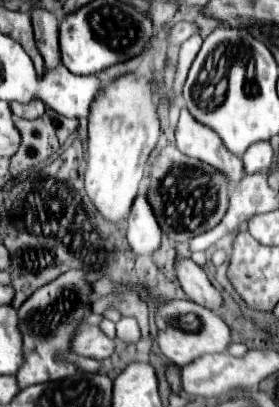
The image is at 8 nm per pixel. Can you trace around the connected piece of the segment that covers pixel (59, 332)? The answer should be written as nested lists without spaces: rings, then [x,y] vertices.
[[[68,270],[66,274],[58,276],[54,282],[36,290],[20,306],[18,316],[20,316],[20,330],[24,336],[24,356],[26,356],[24,366],[16,374],[20,388],[76,374],[76,366],[70,362],[56,360],[56,354],[68,350],[74,330],[78,328],[78,322],[84,318],[84,314],[90,312],[90,294],[92,294],[92,286],[84,280],[84,272]]]

